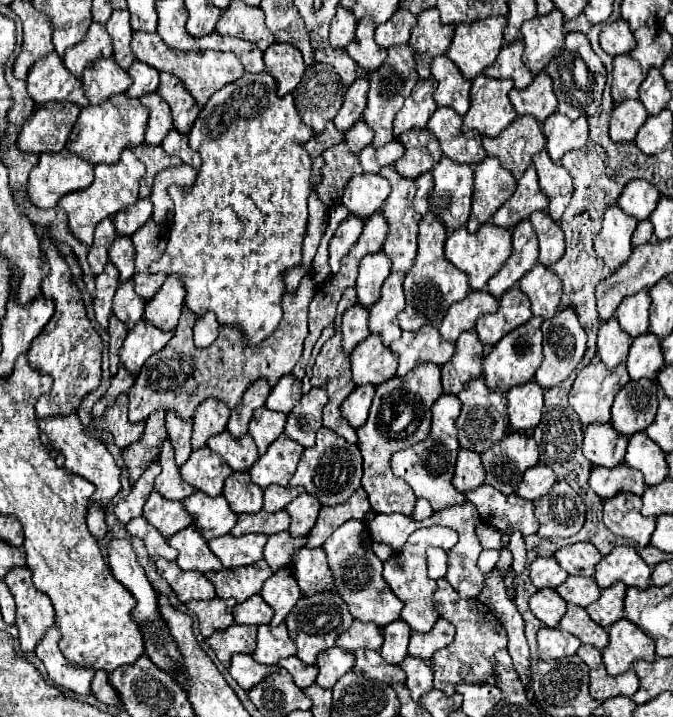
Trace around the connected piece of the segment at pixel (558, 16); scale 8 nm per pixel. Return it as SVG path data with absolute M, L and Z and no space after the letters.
M554 9L550 15L536 15L534 19L526 21L522 25L522 39L526 43L524 49L524 63L532 71L532 75L538 75L548 61L558 53L564 45L564 21L562 11Z

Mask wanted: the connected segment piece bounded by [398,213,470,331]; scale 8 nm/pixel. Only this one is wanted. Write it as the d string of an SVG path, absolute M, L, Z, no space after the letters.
M426 213L422 223L420 223L420 233L418 233L418 255L412 265L412 269L406 273L404 279L404 295L406 295L406 307L398 315L400 327L404 331L418 331L422 325L434 325L438 327L440 321L444 319L448 307L454 301L460 301L468 295L470 285L468 277L456 269L452 263L446 261L444 257L444 243L446 243L446 227L434 219L434 215Z

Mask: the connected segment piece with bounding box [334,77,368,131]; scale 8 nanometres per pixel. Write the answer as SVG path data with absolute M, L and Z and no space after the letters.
M358 77L344 95L344 103L338 111L338 115L334 117L334 125L340 131L348 131L362 115L362 111L366 109L366 95L368 95L368 79L366 77Z

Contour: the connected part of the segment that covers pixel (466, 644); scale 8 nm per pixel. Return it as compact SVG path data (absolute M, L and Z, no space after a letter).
M438 579L436 583L438 583L438 587L436 587L434 597L432 597L434 599L434 607L440 613L440 617L448 619L456 627L456 635L454 635L454 641L448 647L444 647L442 651L434 653L434 659L432 659L434 689L440 689L446 695L452 695L454 687L460 681L464 681L464 683L486 683L486 677L490 677L494 673L494 653L498 649L504 649L508 639L506 639L506 631L504 631L502 623L498 623L494 617L490 617L488 613L482 611L482 609L488 609L484 603L480 603L478 599L460 599L460 595L450 587L450 583L446 579Z

